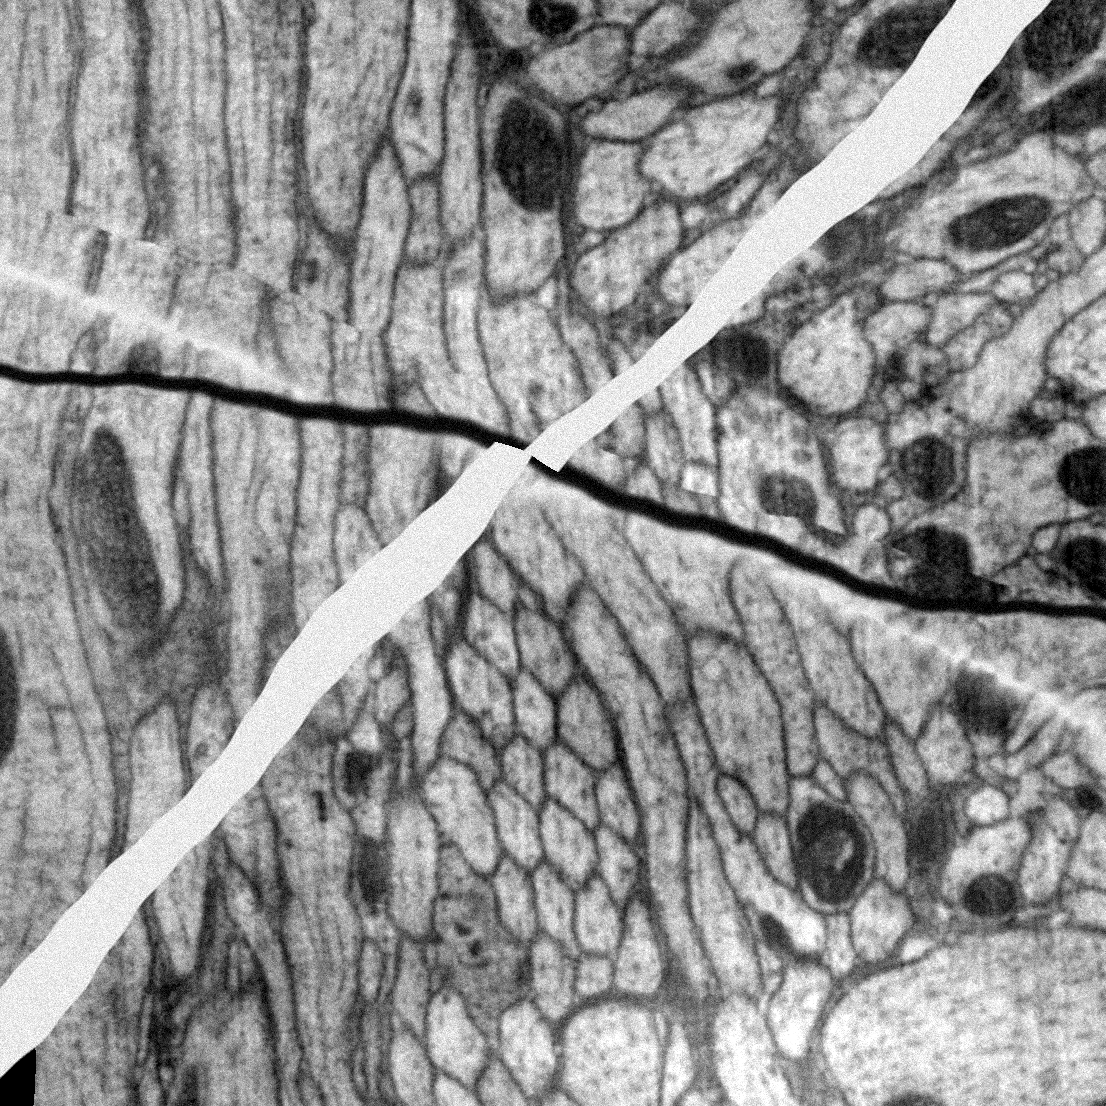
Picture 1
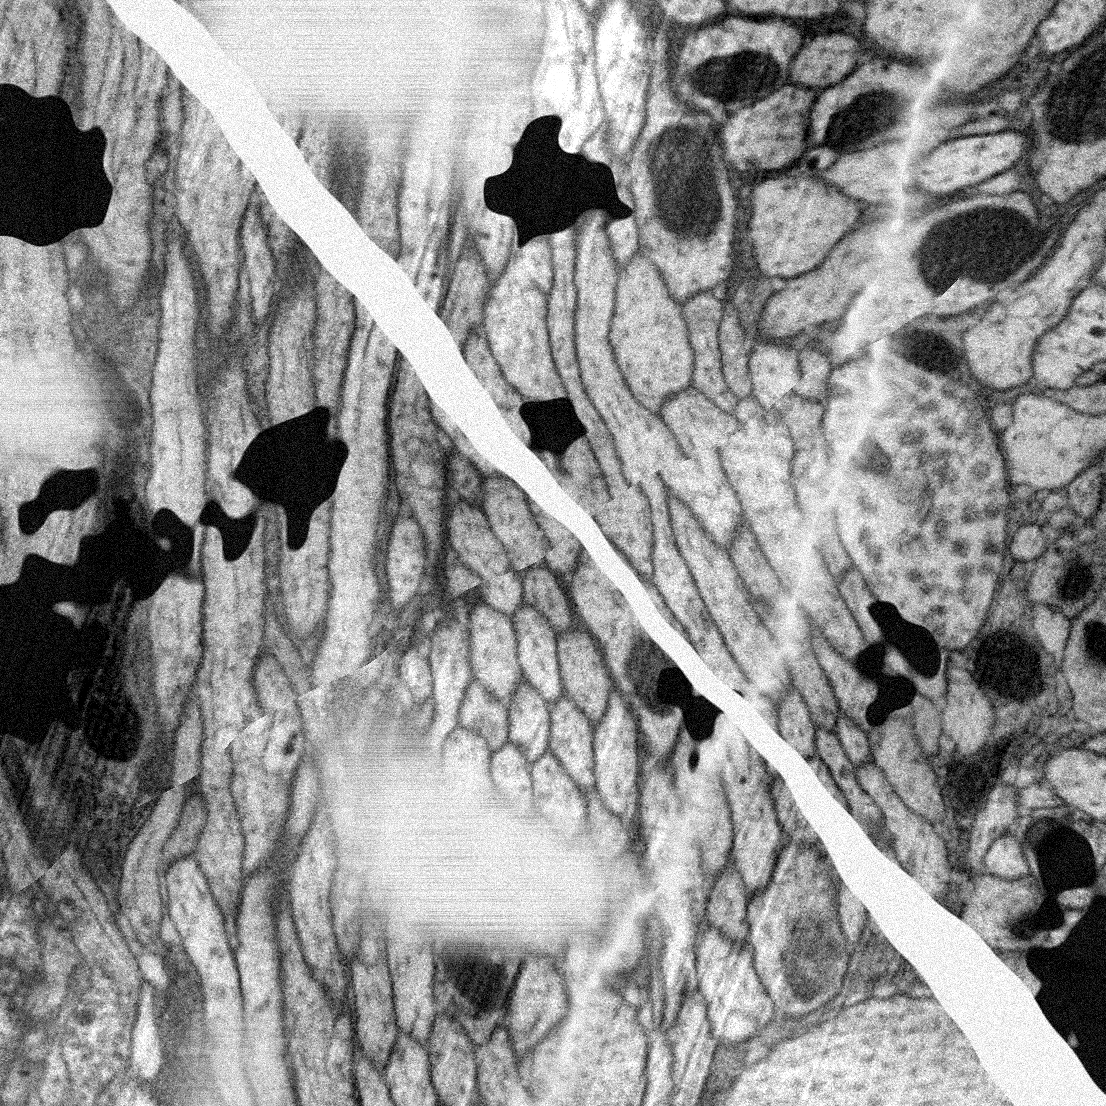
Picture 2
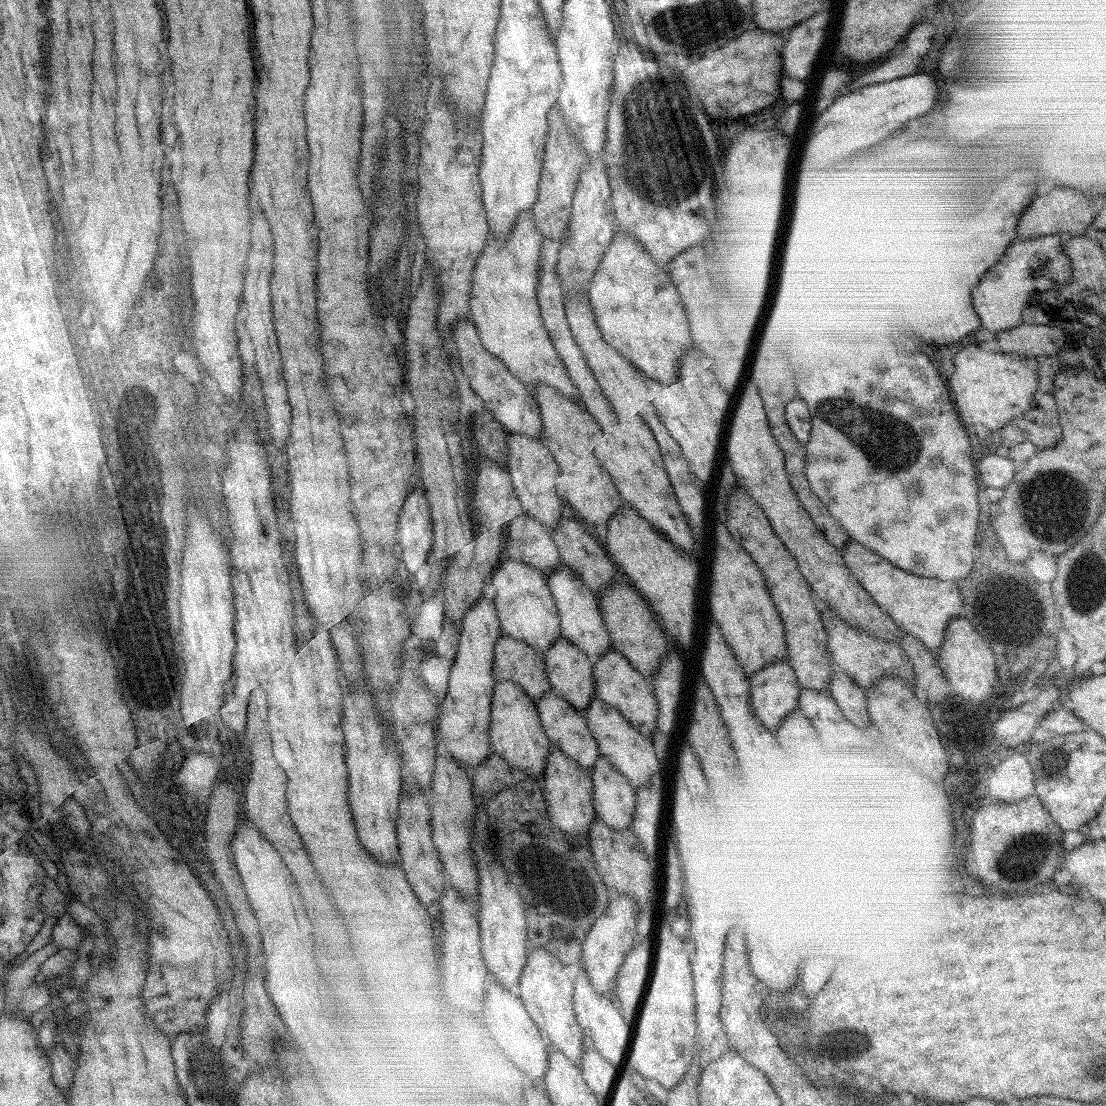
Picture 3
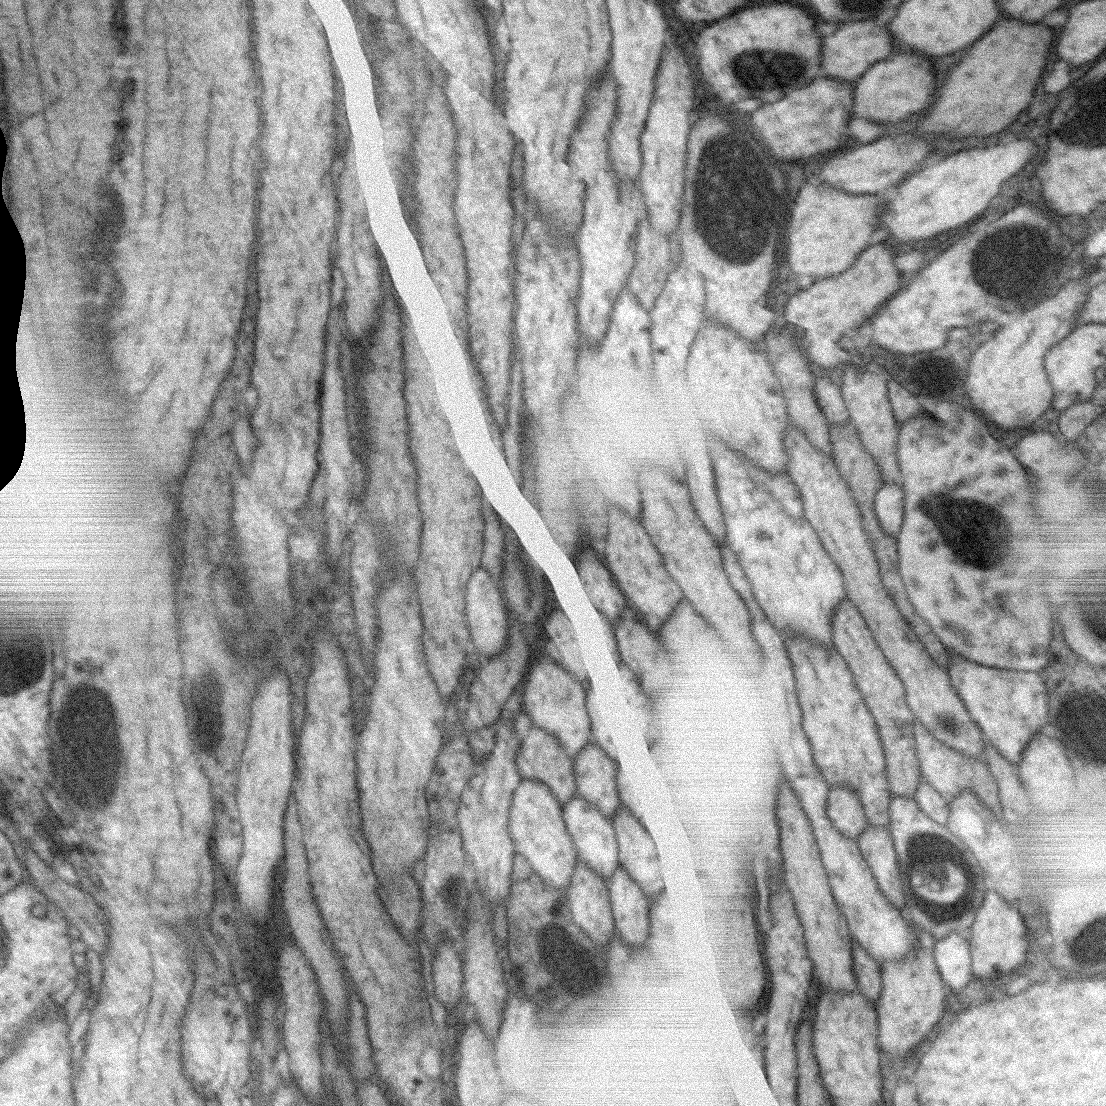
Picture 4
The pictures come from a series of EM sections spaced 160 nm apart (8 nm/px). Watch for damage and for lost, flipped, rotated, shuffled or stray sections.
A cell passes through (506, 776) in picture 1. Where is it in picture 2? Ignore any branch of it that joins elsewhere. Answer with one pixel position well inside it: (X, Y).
(529, 721)

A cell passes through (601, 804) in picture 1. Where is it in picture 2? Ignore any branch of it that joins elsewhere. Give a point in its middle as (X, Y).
(615, 741)

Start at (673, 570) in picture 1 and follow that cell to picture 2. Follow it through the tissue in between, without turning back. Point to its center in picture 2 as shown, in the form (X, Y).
(652, 463)

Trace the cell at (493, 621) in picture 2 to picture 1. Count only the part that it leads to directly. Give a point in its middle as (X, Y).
(480, 692)

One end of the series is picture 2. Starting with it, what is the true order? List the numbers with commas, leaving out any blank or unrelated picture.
2, 3, 4, 1

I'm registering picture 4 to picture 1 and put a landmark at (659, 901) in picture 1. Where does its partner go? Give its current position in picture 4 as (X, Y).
(763, 926)

